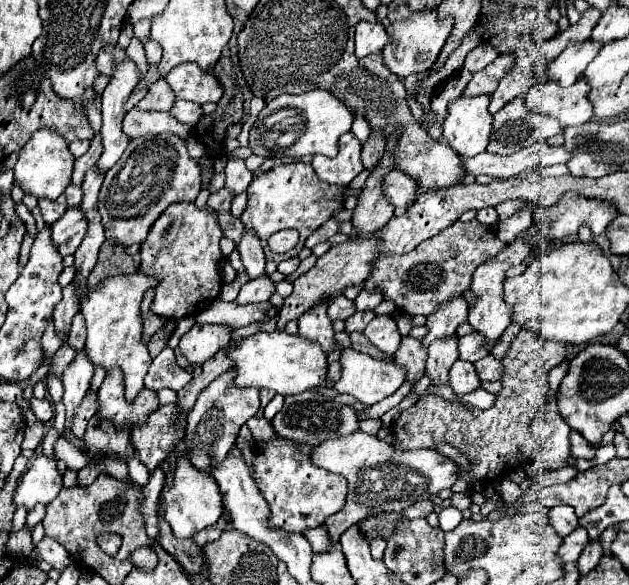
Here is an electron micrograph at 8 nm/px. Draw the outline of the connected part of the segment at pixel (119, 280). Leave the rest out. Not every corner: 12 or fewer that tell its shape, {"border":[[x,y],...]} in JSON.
{"border":[[113,276],[81,302],[93,366],[145,388],[151,356],[139,304],[157,280]]}

